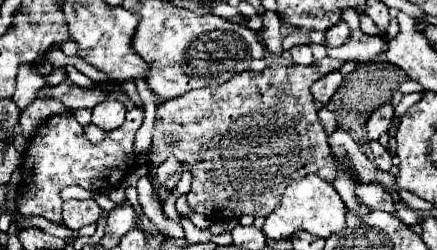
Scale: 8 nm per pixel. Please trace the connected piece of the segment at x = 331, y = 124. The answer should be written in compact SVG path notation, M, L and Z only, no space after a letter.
M324 106L318 111L318 117L324 127L324 130L326 131L327 136L333 134L333 132L337 129L337 123L334 114L329 111L326 106Z

